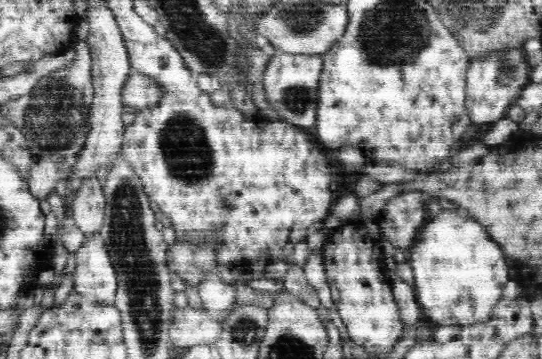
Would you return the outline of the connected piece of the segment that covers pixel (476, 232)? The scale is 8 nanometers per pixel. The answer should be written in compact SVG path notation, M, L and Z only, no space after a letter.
M445 211L445 213L441 213L437 219L433 219L431 221L431 215L427 219L429 223L422 227L423 231L417 235L415 239L415 243L413 243L410 248L411 257L407 259L413 267L413 273L415 273L415 281L414 281L414 290L416 293L416 301L420 305L420 309L423 315L428 319L432 326L436 325L473 325L477 323L481 323L487 321L491 317L491 312L494 311L495 305L498 304L498 301L502 299L502 291L504 285L510 280L508 276L507 265L505 265L506 261L503 261L503 251L501 251L501 247L497 247L497 243L493 243L490 237L487 237L487 231L485 231L485 227L480 223L477 223L475 219L463 219L465 215L469 215L468 212L460 213L460 211Z

